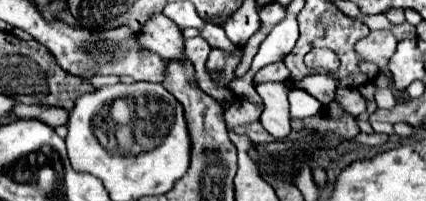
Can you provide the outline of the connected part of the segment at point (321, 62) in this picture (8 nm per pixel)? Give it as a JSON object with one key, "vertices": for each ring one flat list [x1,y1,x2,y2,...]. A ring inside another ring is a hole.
{"vertices":[[315,49,305,55,305,65,313,73,333,73,339,69,339,57,329,49]]}

